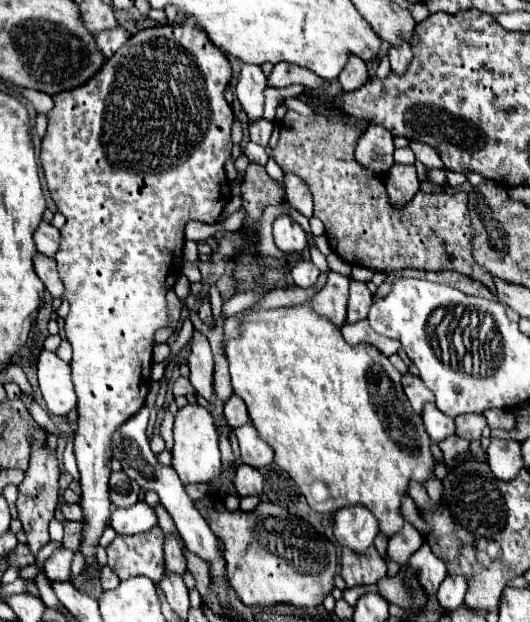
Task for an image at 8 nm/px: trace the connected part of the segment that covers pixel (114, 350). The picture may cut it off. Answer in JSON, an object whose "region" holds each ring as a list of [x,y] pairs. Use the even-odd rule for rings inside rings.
{"region":[[[184,18],[182,22],[176,24],[166,24],[166,26],[156,26],[156,28],[144,28],[138,30],[134,36],[128,38],[128,42],[104,62],[104,68],[98,70],[84,86],[78,86],[76,90],[64,90],[60,94],[54,94],[54,108],[48,112],[48,130],[42,140],[42,168],[44,176],[48,182],[48,190],[52,194],[52,200],[58,206],[58,212],[66,216],[66,224],[60,228],[60,248],[54,254],[54,260],[58,264],[58,276],[64,284],[64,298],[70,302],[70,312],[64,320],[64,330],[66,330],[66,340],[72,344],[74,356],[70,362],[72,368],[72,384],[74,392],[78,396],[78,428],[74,434],[74,454],[80,470],[80,484],[82,484],[82,498],[80,498],[80,508],[82,508],[82,542],[78,552],[84,556],[84,574],[92,582],[98,562],[96,562],[96,546],[98,540],[108,526],[108,516],[110,516],[110,496],[108,496],[108,478],[110,478],[110,440],[114,430],[126,422],[130,416],[134,416],[146,400],[148,388],[150,388],[150,370],[152,370],[152,348],[154,348],[154,332],[168,326],[168,312],[166,312],[166,292],[174,286],[176,278],[180,276],[182,270],[182,246],[184,246],[184,226],[190,220],[200,220],[214,224],[220,220],[222,208],[230,202],[230,186],[228,178],[224,172],[224,162],[230,158],[232,150],[232,140],[228,146],[228,134],[234,122],[234,114],[230,104],[224,98],[224,90],[230,82],[228,78],[228,58],[222,50],[212,46],[210,38],[206,36],[204,28],[196,24],[192,18]],[[164,40],[170,44],[176,44],[184,50],[164,50]]]}

